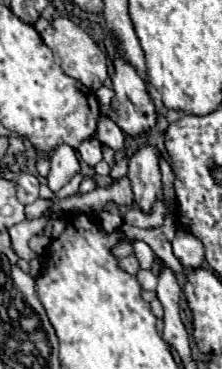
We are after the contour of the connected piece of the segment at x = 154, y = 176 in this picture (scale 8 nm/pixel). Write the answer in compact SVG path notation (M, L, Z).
M152 146L140 148L128 162L128 178L134 190L134 202L144 214L152 214L152 206L160 198L162 182L158 154Z

